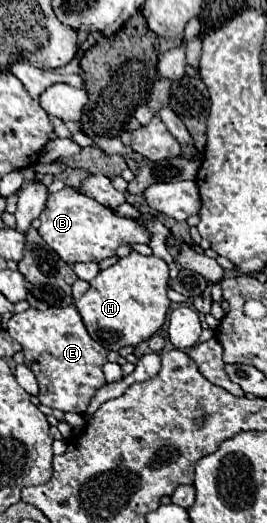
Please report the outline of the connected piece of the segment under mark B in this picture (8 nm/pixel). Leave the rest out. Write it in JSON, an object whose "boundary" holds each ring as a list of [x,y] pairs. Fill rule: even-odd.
{"boundary":[[[66,186],[64,190],[50,194],[46,208],[40,214],[40,236],[50,248],[66,262],[100,262],[108,256],[114,256],[120,244],[142,242],[148,244],[150,236],[144,228],[136,226],[132,218],[120,218],[110,208],[98,204],[96,200],[80,194],[78,190]]]}

